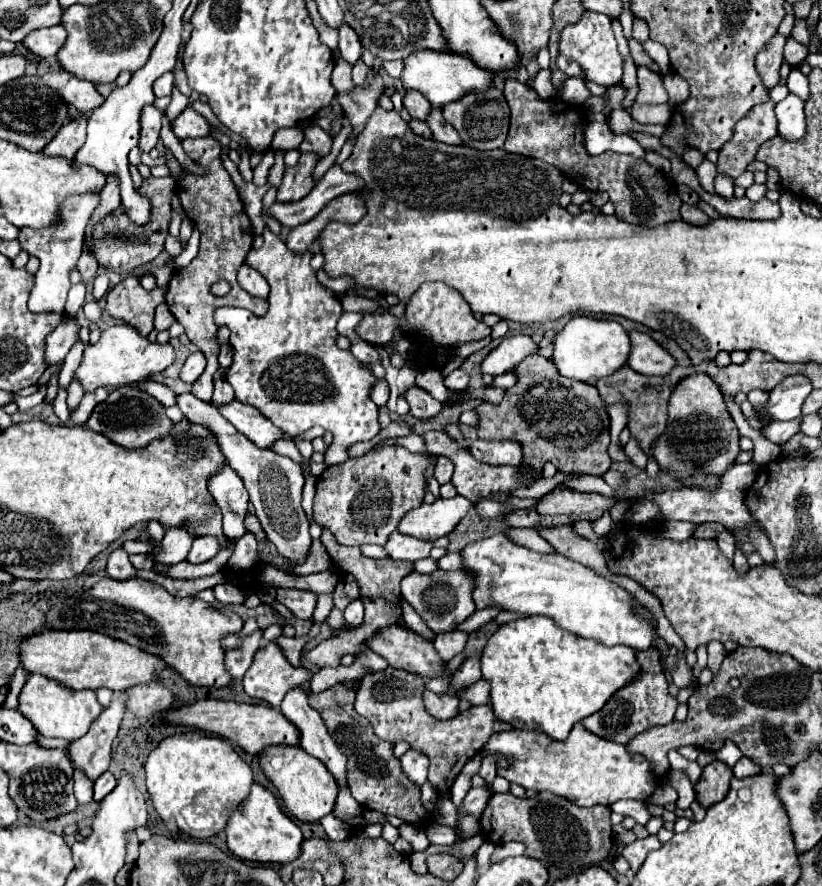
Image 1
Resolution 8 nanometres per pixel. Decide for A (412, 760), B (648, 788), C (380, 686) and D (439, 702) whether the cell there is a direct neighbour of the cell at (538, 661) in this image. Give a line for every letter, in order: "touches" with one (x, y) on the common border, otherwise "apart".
A: apart
B: touches (546, 734)
C: touches (498, 717)
D: apart

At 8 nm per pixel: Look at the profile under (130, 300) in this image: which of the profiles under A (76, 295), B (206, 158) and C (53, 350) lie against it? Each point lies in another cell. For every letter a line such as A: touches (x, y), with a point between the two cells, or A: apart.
A: apart
B: touches (165, 294)
C: apart

